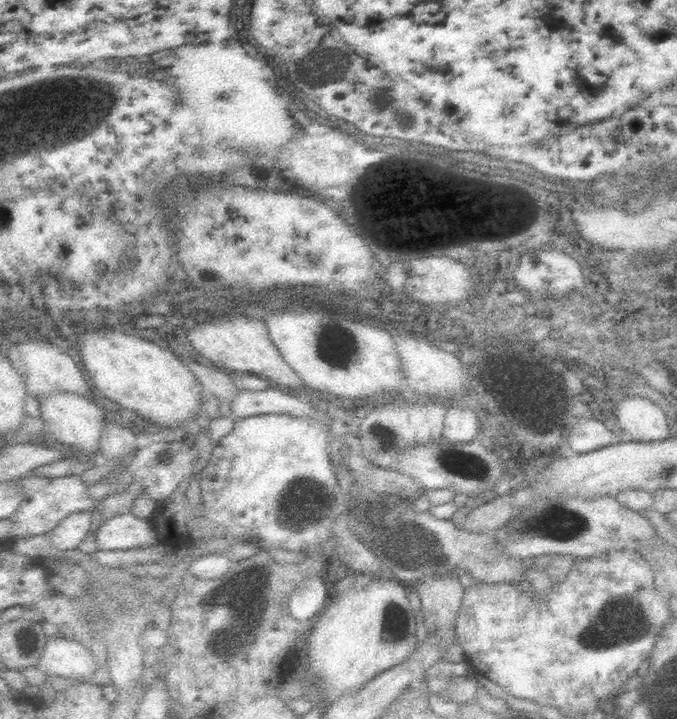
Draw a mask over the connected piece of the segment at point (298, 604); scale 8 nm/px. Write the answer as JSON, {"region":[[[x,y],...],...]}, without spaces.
{"region":[[[307,578],[290,593],[288,610],[292,612],[292,616],[296,620],[306,622],[306,620],[314,618],[320,610],[324,610],[326,596],[328,596],[328,592],[320,578]]]}

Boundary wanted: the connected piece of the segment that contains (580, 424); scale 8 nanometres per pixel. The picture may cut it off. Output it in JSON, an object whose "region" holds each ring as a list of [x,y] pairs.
{"region":[[[578,420],[570,432],[568,444],[574,444],[576,452],[590,452],[608,446],[614,440],[614,434],[598,420]]]}

